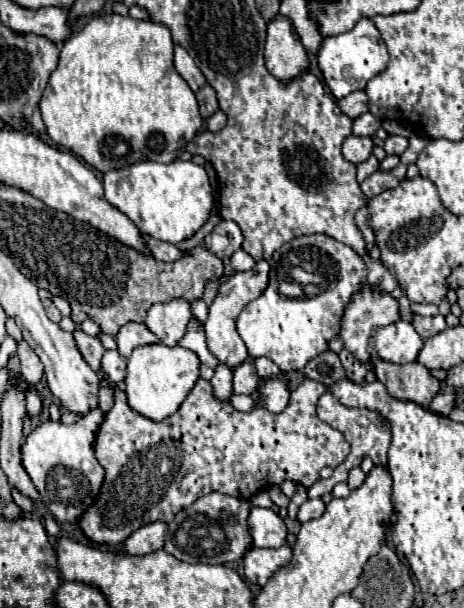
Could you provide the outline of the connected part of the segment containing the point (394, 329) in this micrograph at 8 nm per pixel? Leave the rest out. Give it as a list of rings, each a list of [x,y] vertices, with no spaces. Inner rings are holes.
[[[409,322],[389,324],[375,334],[375,350],[381,360],[393,364],[409,364],[417,360],[419,350],[423,348],[421,336],[415,332]]]

